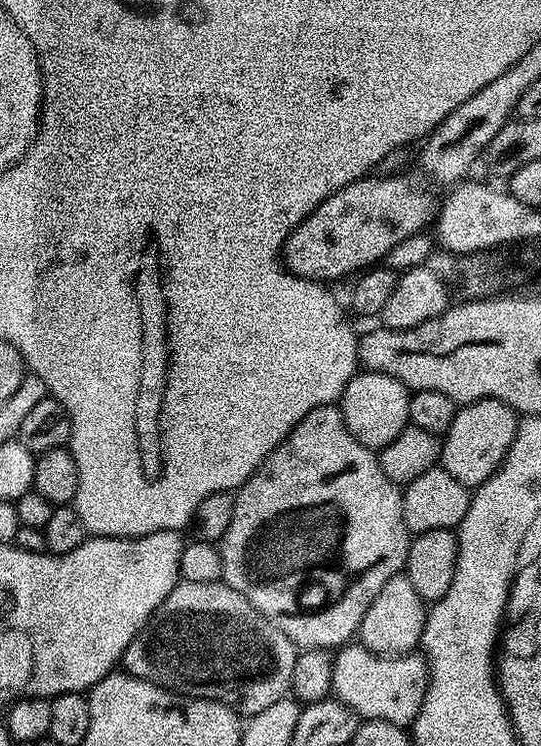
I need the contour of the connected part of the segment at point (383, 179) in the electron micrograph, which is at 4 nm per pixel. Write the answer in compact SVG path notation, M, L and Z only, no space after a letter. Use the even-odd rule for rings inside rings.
M369 174L362 180L355 180L350 182L350 186L342 186L342 190L338 190L334 194L330 194L330 198L326 198L313 210L303 222L296 228L294 228L290 235L286 238L284 243L284 251L282 253L282 259L285 268L288 271L295 274L295 276L301 276L307 280L318 280L321 282L329 282L328 280L340 280L343 276L349 276L349 278L355 277L357 274L379 265L381 261L388 257L390 250L394 250L394 246L398 246L398 242L402 242L402 238L410 238L414 234L424 232L425 229L433 223L434 217L438 212L438 196L435 196L430 189L424 188L424 184L420 180L415 180L412 176L376 176L380 174Z

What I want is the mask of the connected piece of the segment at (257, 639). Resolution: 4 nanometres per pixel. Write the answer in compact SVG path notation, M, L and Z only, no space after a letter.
M181 580L166 594L162 606L149 618L134 642L126 646L123 671L134 678L154 682L179 696L195 696L197 700L216 700L245 717L274 706L289 695L298 649L278 626L268 621L238 590L219 580L214 582L186 582Z

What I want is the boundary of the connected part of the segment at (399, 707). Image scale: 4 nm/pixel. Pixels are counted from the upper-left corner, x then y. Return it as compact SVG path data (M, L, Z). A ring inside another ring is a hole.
M349 642L332 657L335 699L364 720L381 720L407 729L418 718L428 689L428 662L423 655L379 656L359 642Z

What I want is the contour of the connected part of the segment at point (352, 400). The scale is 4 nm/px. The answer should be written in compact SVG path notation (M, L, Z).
M360 370L348 379L338 407L350 434L354 434L354 438L358 438L362 446L379 450L390 446L390 442L394 442L394 438L398 438L398 434L402 434L402 430L409 427L409 395L410 390L398 378L381 372Z

